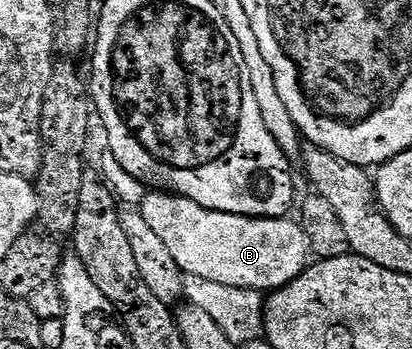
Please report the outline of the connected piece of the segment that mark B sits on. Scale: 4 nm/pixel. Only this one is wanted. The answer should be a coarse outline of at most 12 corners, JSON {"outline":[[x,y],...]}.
{"outline":[[170,191],[141,212],[184,274],[283,289],[312,256],[295,219]]}

